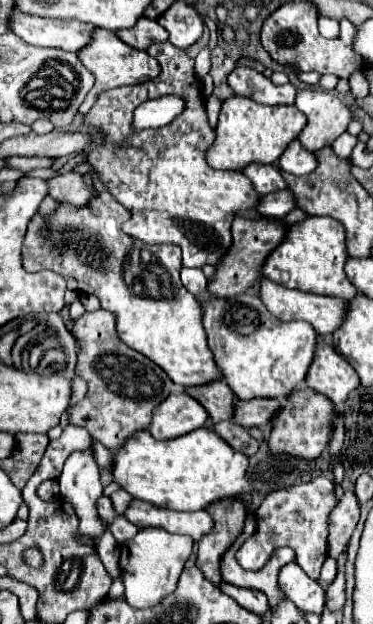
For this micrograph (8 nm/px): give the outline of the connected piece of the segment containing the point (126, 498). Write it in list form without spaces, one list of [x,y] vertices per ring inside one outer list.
[[[118,490],[118,492],[114,492],[114,494],[111,495],[111,499],[116,514],[122,514],[122,512],[126,512],[124,508],[128,508],[128,506],[130,506],[130,502],[134,500],[134,496],[130,496],[126,490]]]

